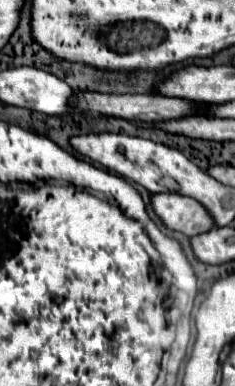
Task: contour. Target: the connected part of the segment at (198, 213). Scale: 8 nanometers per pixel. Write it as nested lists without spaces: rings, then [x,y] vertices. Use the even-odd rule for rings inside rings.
[[[179,193],[153,195],[153,209],[171,231],[181,231],[187,237],[195,237],[215,227],[211,213],[195,199]]]

